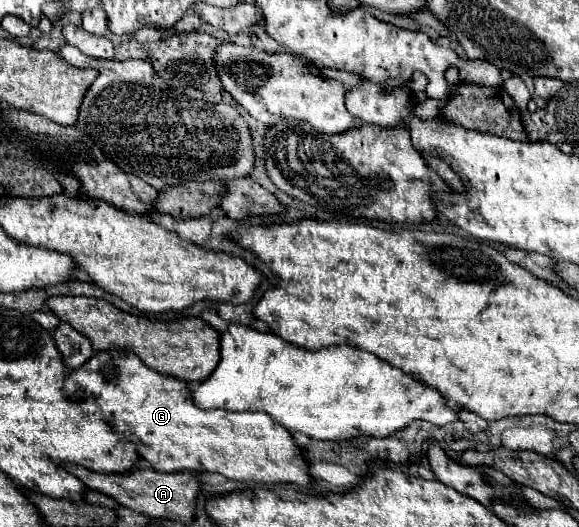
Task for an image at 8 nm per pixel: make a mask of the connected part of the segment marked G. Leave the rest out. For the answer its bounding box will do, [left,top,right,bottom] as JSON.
[61,352,311,484]

